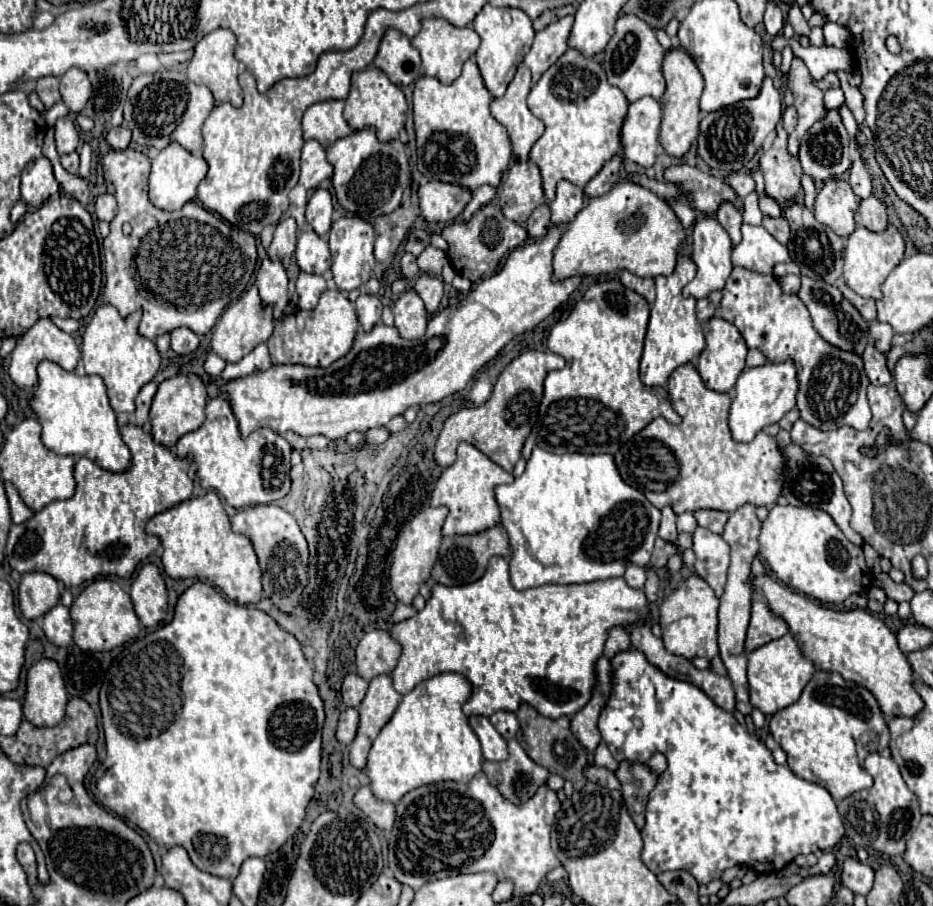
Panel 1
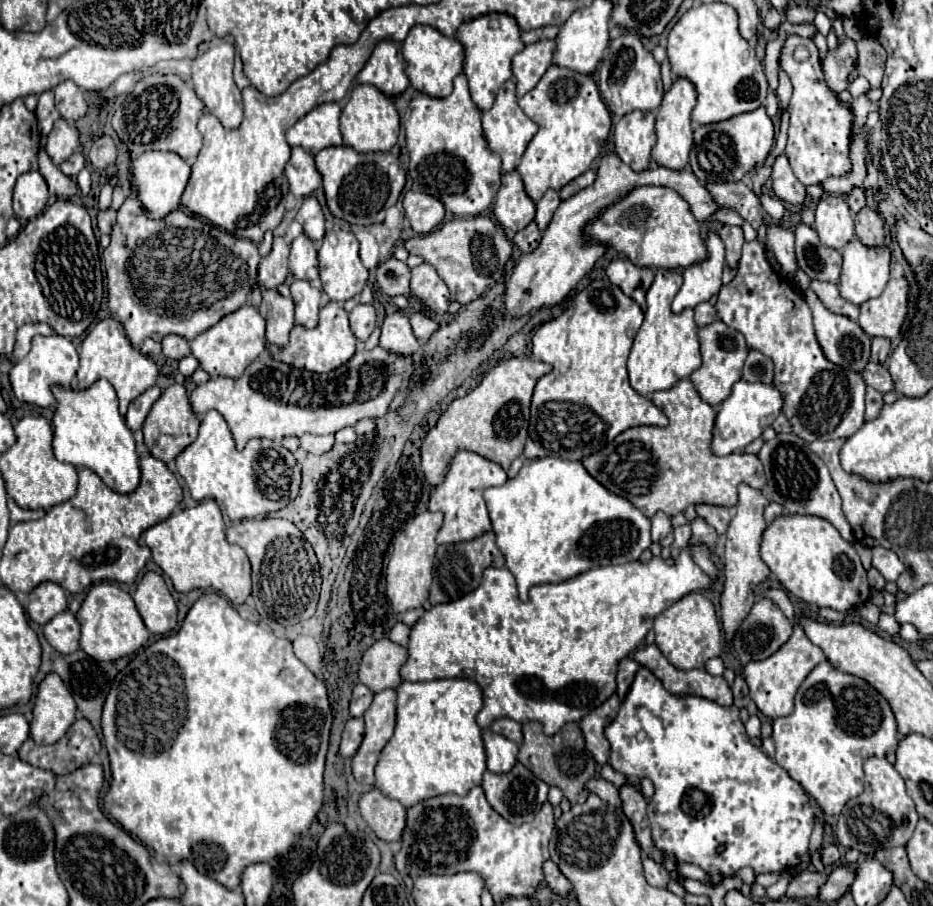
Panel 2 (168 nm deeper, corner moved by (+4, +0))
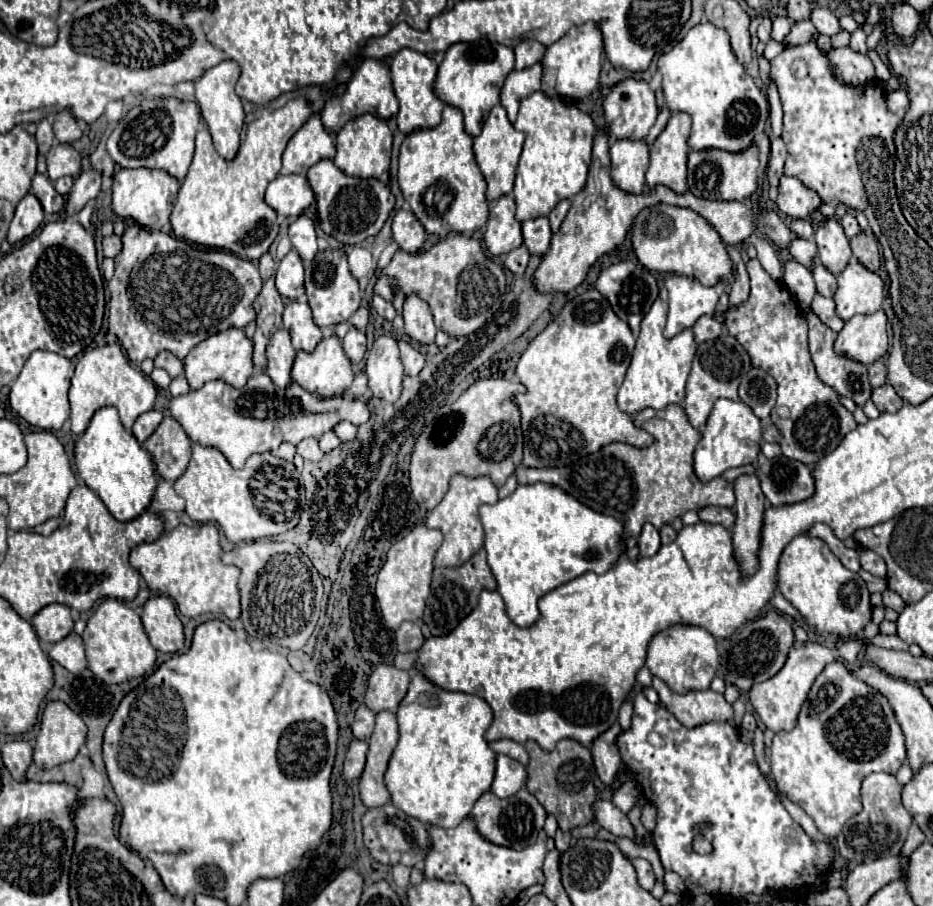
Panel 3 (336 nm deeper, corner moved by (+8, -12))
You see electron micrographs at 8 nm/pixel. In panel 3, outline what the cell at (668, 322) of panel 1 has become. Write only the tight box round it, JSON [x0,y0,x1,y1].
[617,286,695,416]

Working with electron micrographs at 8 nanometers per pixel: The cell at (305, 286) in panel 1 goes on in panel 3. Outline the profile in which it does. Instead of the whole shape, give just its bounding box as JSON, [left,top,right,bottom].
[283,302,323,352]

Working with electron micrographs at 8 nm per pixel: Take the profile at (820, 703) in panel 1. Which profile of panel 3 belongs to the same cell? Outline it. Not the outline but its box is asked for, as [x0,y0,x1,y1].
[771,660,905,838]

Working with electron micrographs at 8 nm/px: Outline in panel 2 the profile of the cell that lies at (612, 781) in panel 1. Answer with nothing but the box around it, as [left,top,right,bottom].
[587,778,621,808]

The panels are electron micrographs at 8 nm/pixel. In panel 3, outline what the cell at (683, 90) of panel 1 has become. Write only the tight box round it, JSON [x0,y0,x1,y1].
[647,112,691,192]

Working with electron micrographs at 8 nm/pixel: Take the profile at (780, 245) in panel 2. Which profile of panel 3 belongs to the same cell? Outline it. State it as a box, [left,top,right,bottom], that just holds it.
[783,260,815,310]

